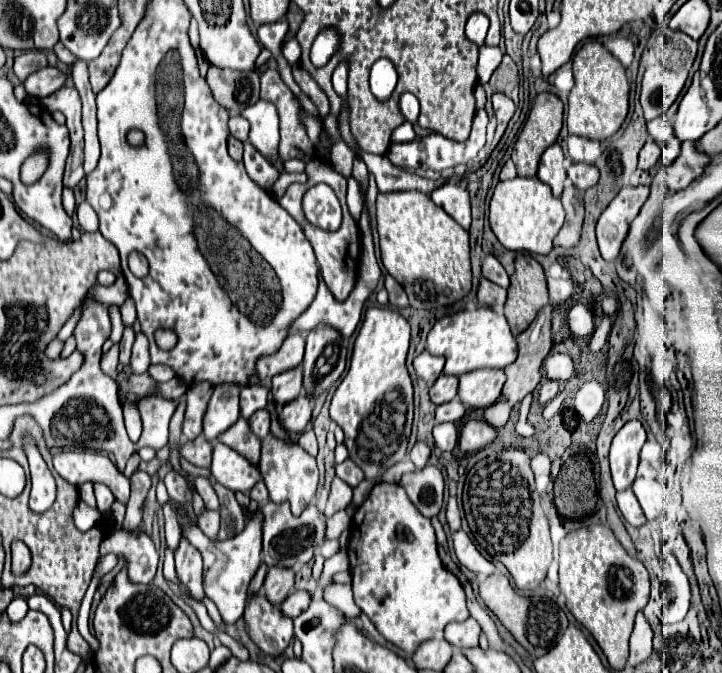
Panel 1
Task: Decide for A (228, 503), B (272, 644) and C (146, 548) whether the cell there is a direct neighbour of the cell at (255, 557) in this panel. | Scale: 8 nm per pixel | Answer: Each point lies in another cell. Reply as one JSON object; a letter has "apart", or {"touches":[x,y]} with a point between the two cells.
{"A":{"touches":[234,535]},"B":{"touches":[245,606]},"C":"apart"}

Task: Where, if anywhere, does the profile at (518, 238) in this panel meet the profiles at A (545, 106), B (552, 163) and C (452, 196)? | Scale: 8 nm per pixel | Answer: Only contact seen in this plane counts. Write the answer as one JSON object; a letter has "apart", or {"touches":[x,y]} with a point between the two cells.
{"A":{"touches":[526,176]},"B":{"touches":[548,188]},"C":"apart"}

